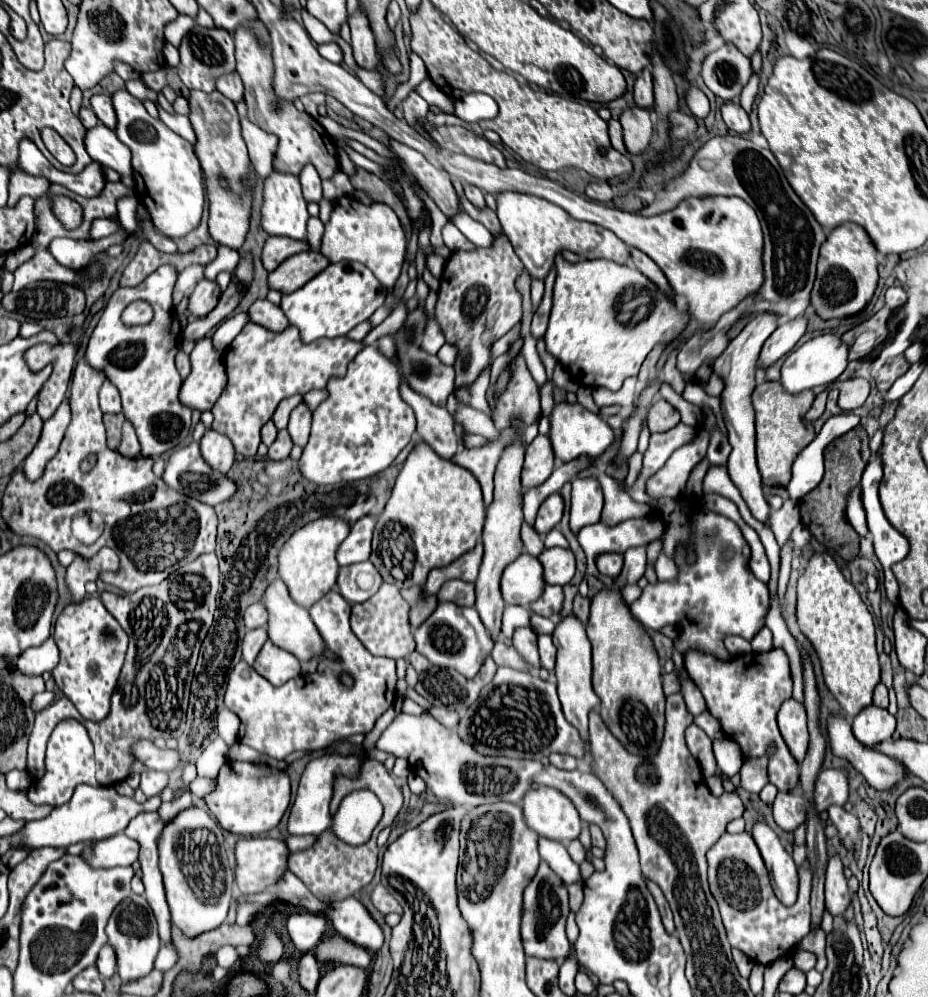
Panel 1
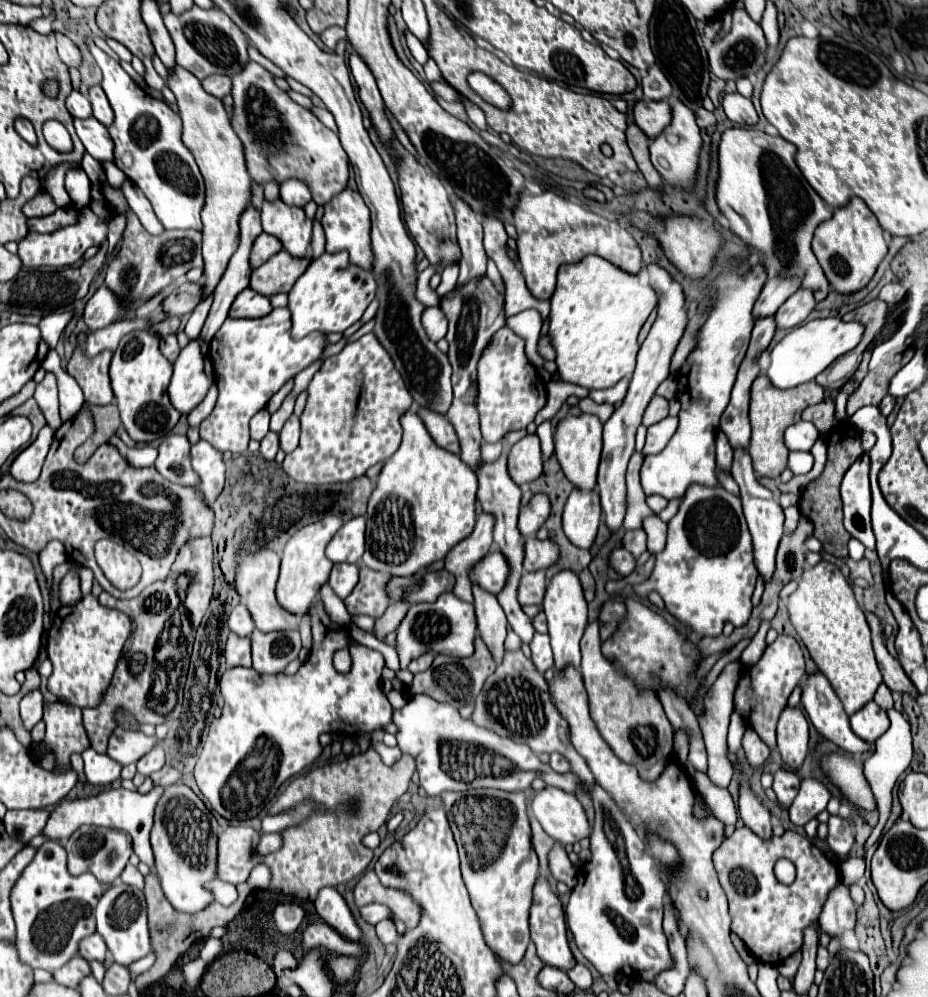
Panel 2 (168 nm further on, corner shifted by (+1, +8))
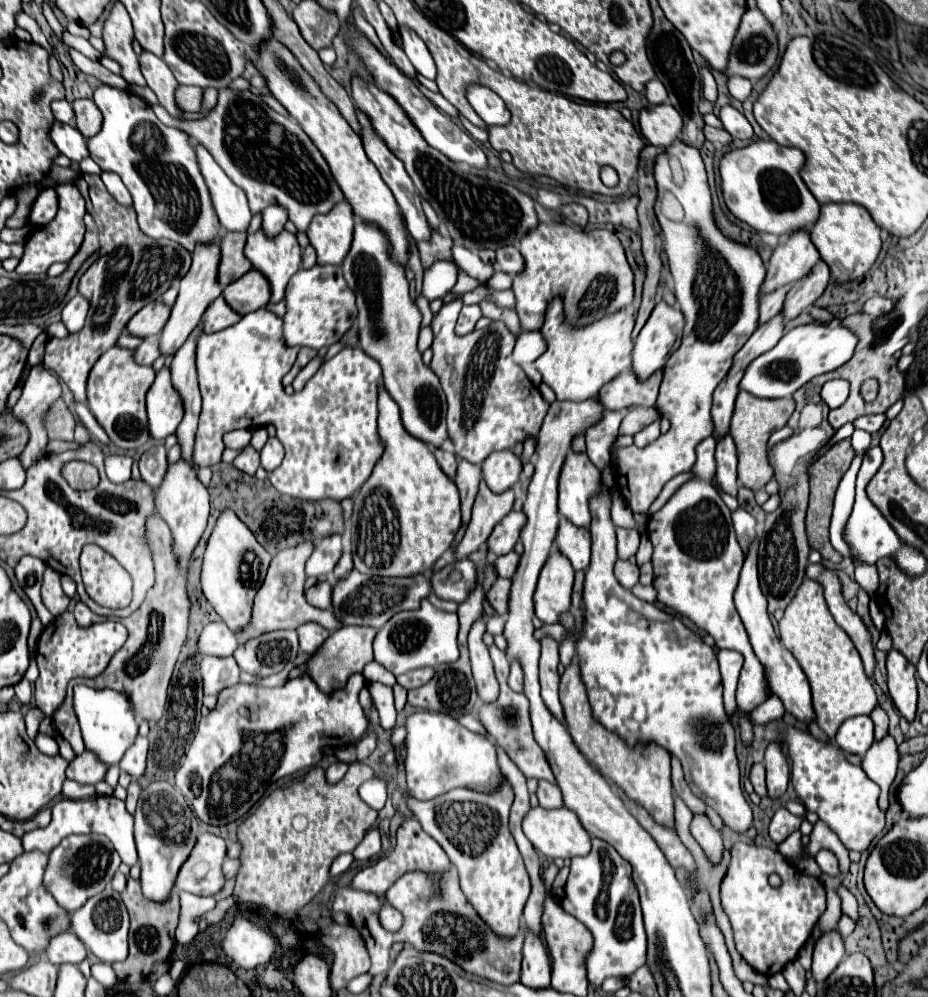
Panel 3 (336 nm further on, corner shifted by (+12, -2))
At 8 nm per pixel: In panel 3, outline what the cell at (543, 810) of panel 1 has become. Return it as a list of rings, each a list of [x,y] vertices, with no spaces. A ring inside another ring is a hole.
[[[542,806],[530,808],[530,812],[522,820],[522,830],[524,830],[526,838],[534,844],[534,848],[540,854],[544,854],[546,858],[564,858],[566,860],[566,858],[584,856],[590,852],[590,834],[584,830],[578,816],[566,806],[556,808],[556,810],[548,810]]]

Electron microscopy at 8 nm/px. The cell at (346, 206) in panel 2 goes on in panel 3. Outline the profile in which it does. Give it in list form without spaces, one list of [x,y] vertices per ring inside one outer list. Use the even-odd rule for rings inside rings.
[[[342,200],[328,214],[314,216],[306,234],[318,254],[320,266],[340,266],[350,252],[354,234],[354,212],[350,202]]]

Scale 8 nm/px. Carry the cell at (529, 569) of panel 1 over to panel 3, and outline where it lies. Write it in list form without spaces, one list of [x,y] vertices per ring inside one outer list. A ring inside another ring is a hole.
[[[468,558],[450,562],[440,572],[432,574],[434,594],[458,604],[462,604],[468,598],[468,594],[476,588],[476,582],[478,582],[478,570],[476,564],[472,564],[472,560]]]

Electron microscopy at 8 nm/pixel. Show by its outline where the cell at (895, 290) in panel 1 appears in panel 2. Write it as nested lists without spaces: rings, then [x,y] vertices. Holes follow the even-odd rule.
[[[893,282],[893,284],[885,284],[883,288],[881,288],[881,292],[879,292],[879,300],[883,300],[883,302],[887,302],[889,306],[893,306],[893,304],[897,304],[903,296],[905,296],[905,288],[899,284],[899,282]]]

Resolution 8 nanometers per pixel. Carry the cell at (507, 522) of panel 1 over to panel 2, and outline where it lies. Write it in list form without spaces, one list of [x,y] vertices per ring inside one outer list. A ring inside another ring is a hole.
[[[479,586],[473,588],[475,596],[475,614],[477,614],[477,630],[487,644],[489,652],[495,656],[495,662],[503,660],[505,654],[505,628],[507,628],[507,618],[503,614],[503,608],[499,606],[495,594],[481,590]]]

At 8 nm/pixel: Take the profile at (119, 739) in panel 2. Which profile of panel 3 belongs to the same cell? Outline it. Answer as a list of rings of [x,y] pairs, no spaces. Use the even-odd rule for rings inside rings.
[[[84,752],[74,758],[74,762],[68,764],[66,776],[72,780],[78,780],[82,784],[98,784],[106,778],[108,764],[104,764],[94,752]]]

